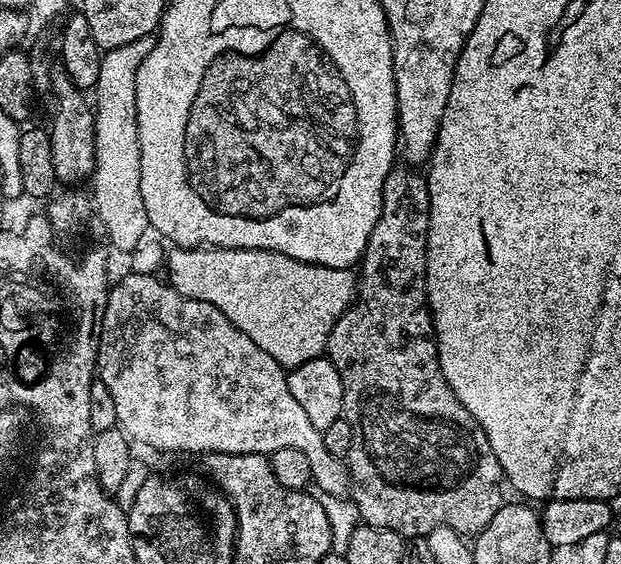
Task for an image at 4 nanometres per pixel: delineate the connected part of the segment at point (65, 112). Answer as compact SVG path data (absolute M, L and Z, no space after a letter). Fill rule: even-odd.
M61 67L49 75L49 89L53 91L55 99L55 113L52 123L49 123L50 148L52 150L53 169L56 180L63 185L77 185L79 181L88 180L95 169L96 159L96 121L94 106L90 103L88 96L80 90L68 74Z

